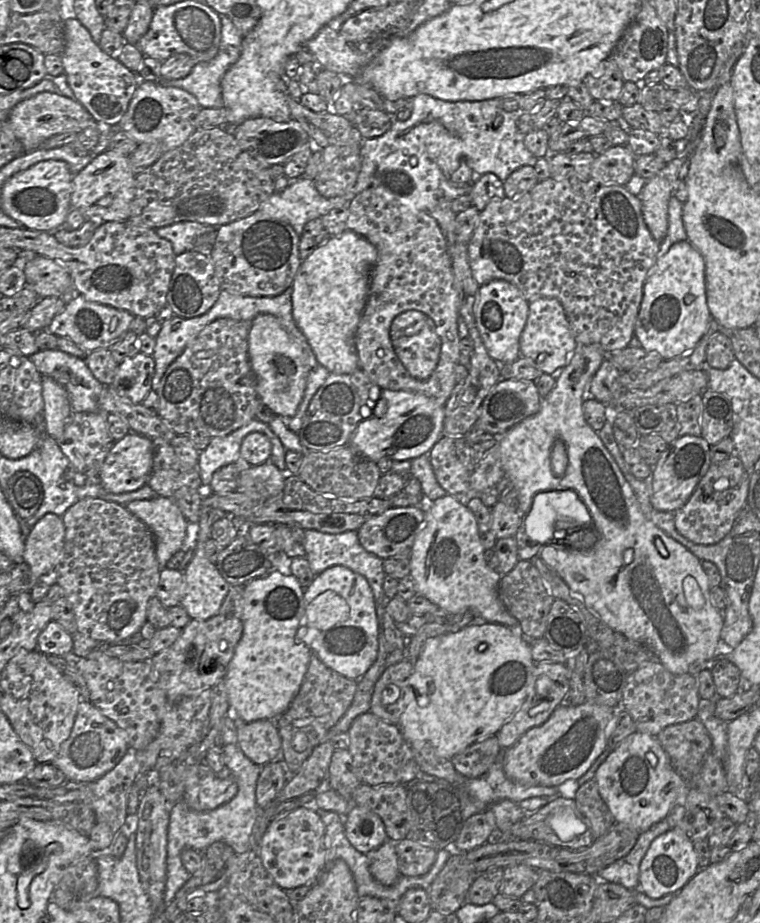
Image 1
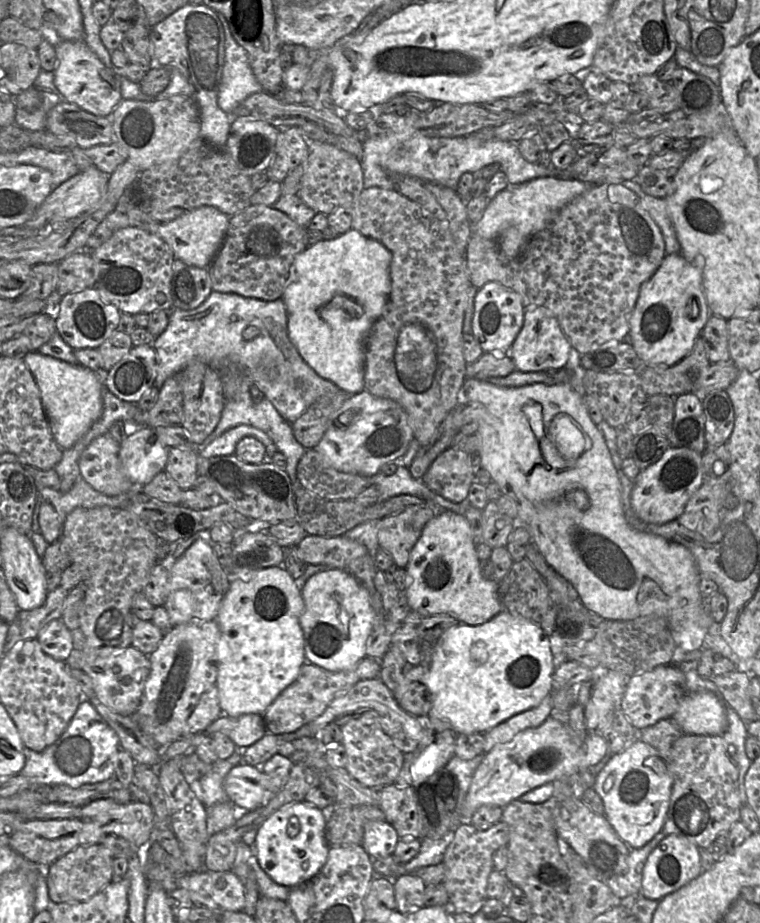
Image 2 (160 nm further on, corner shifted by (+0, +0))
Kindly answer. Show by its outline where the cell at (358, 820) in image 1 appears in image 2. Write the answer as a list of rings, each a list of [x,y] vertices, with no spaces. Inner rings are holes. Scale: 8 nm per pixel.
[[[368,820],[364,823],[362,848],[372,859],[386,858],[393,854],[399,836],[385,820]]]

